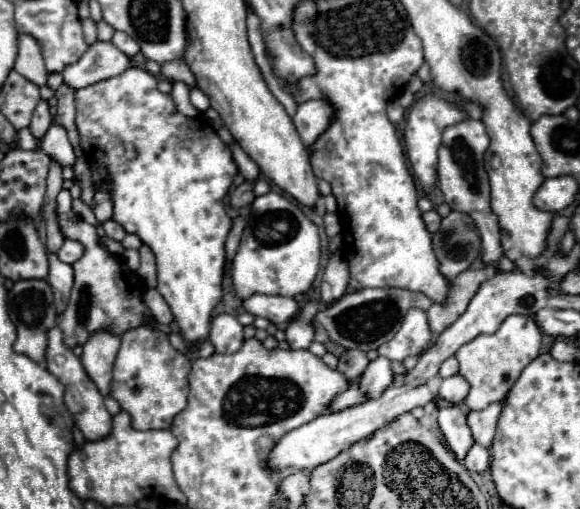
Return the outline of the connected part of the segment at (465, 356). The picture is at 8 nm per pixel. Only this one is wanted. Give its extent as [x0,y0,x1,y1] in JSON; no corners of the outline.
[457,315,541,409]

